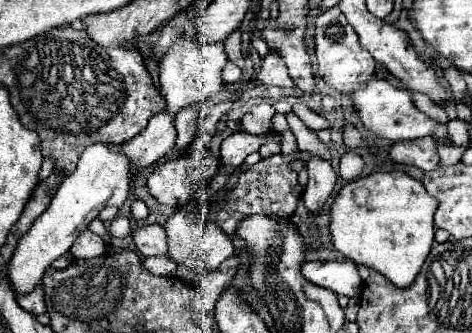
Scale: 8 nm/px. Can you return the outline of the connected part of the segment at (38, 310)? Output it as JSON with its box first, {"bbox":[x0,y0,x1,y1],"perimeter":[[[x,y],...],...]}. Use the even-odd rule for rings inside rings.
{"bbox":[17,286,45,316],"perimeter":[[[37,286],[31,294],[25,294],[25,296],[19,296],[17,298],[17,304],[25,310],[25,312],[29,312],[29,314],[33,314],[33,316],[39,316],[39,314],[43,314],[45,312],[45,302],[43,302],[43,288],[41,286]]]}

